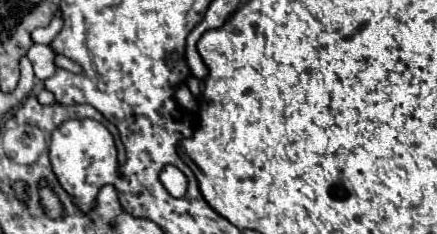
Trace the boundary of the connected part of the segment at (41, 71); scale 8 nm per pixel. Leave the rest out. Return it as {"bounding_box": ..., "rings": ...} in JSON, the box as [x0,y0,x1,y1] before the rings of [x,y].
{"bounding_box":[26,44,56,80],"rings":[[[34,44],[28,54],[26,54],[34,66],[34,72],[36,72],[36,78],[40,80],[46,80],[50,78],[54,72],[56,72],[56,64],[54,64],[54,58],[56,58],[56,52],[50,48],[50,46],[44,46],[44,44]]]}

